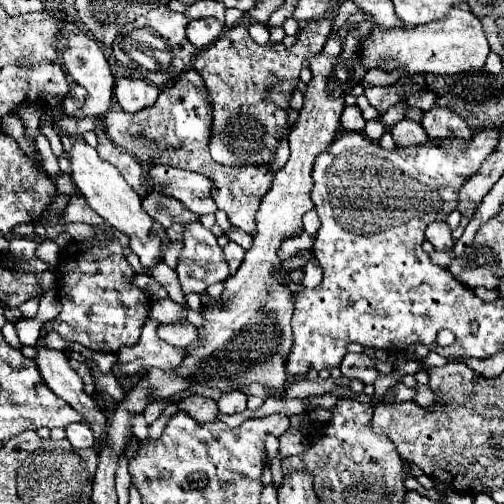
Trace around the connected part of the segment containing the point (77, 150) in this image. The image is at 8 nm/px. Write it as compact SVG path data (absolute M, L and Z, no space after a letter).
M73 134L71 136L71 150L69 150L69 162L71 162L71 176L79 188L79 192L85 196L87 204L115 230L125 232L131 238L131 250L139 256L145 270L151 270L159 258L161 258L161 242L153 234L153 218L145 210L141 210L141 198L133 192L133 188L123 180L119 170L101 160L97 150L91 148L83 136Z

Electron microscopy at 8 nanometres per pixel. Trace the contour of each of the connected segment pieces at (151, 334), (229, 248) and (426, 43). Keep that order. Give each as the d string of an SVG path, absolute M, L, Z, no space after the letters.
M147 320L141 332L141 338L135 346L123 346L119 352L119 362L123 364L125 374L137 374L141 368L151 370L173 370L183 364L183 358L187 356L187 348L177 348L173 344L167 344L157 338L155 322Z
M229 242L225 248L223 248L223 256L225 256L225 262L229 266L229 274L235 274L237 268L241 266L243 258L245 258L245 250L241 246L237 246L235 242Z
M453 8L453 14L441 22L429 22L415 28L389 28L379 30L375 24L373 32L361 44L361 56L367 70L383 68L393 70L405 64L409 76L413 74L459 74L467 70L481 70L491 48L483 30L481 20L471 10Z

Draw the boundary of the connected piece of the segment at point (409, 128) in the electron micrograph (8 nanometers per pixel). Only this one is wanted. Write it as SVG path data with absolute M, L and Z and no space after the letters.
M407 118L399 120L397 124L391 126L391 136L397 146L413 146L413 144L421 144L427 140L423 126L419 122L413 122Z

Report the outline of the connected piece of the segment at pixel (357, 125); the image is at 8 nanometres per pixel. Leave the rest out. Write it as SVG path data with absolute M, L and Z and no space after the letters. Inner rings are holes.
M347 106L347 108L341 112L341 126L343 126L347 132L363 132L363 128L365 128L365 118L361 116L359 106Z

